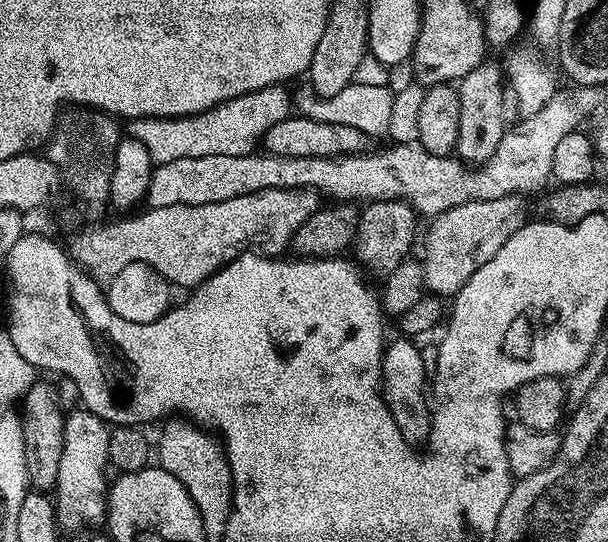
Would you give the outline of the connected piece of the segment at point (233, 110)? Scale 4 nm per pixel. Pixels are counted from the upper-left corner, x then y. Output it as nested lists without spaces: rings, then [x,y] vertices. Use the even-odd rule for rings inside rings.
[[[271,85],[189,117],[137,117],[127,122],[126,133],[150,151],[150,159],[156,165],[198,155],[246,155],[263,142],[274,123],[282,123],[282,119],[293,113],[291,92],[284,85]]]

